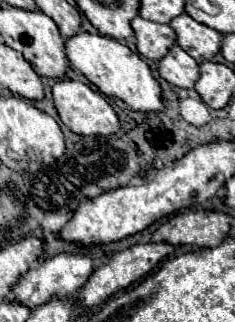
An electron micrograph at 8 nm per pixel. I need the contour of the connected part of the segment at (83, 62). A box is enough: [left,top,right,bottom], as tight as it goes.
[66,32,164,112]

